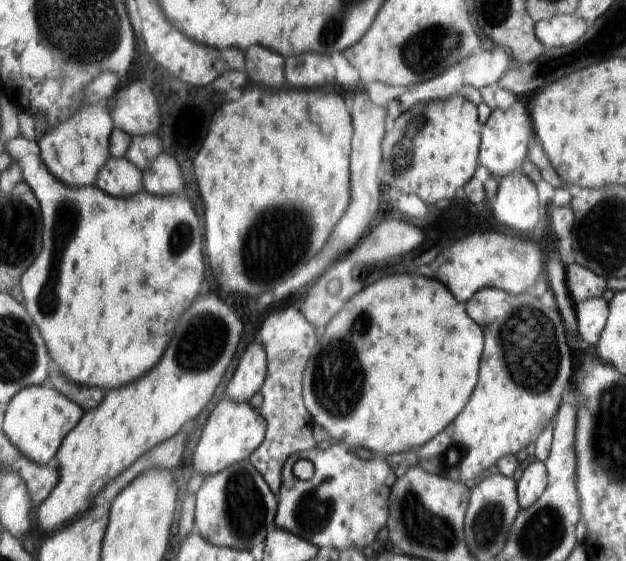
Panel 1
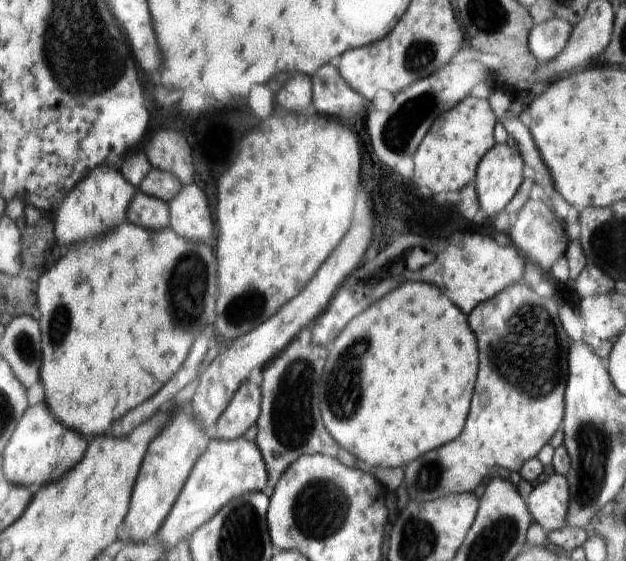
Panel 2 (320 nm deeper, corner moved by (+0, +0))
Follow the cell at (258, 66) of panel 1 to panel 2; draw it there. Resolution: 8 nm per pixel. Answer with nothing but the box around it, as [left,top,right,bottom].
[276,74,313,112]

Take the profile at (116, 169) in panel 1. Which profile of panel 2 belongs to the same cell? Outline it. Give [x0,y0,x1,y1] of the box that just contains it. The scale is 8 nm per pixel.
[127,191,169,231]

